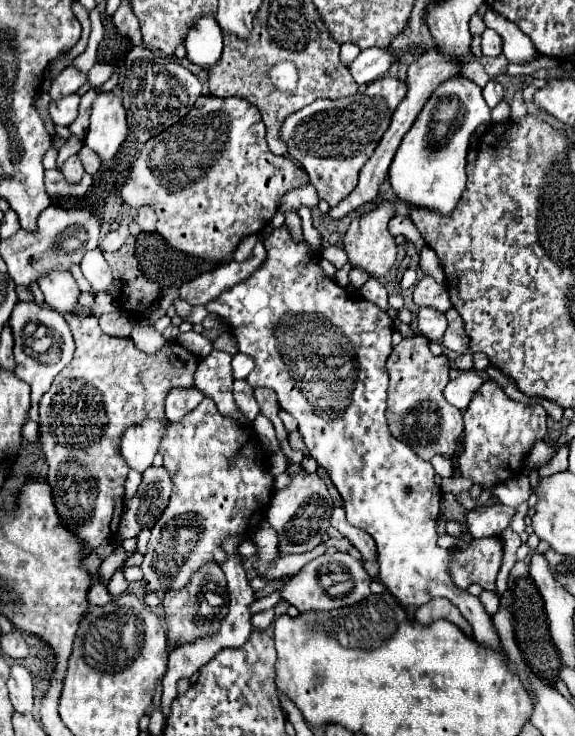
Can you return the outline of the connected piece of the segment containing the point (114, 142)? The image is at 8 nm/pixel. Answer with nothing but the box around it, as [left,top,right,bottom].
[84,87,126,161]

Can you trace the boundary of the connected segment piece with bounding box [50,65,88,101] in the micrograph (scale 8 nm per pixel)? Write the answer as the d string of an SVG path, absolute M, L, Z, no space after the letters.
M70 65L70 67L64 67L52 81L52 87L50 87L50 97L56 101L64 95L70 95L70 93L76 93L78 87L82 87L84 83L88 81L88 73L80 71L78 67Z

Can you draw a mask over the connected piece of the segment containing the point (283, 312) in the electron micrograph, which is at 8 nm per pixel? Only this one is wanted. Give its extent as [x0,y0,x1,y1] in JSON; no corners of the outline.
[206,225,502,651]

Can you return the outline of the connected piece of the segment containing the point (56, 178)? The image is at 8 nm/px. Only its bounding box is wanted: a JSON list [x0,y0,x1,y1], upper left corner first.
[45,169,92,197]

